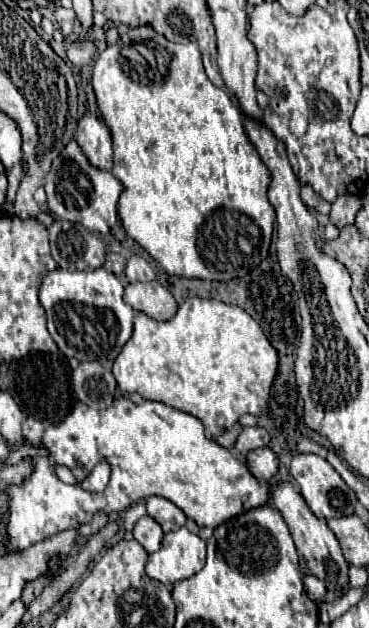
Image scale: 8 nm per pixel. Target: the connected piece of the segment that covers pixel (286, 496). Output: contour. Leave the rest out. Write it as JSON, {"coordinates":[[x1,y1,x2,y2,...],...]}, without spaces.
{"coordinates":[[281,483,277,489,271,491,271,505,275,505,277,511,281,511,291,537,295,541,295,547,299,551,299,555,303,555,303,559,307,561,309,573,315,575,317,579,321,579,325,583,327,589,345,589,349,585,349,563,345,561,339,541,335,539,333,531,327,527,325,521,319,521,311,509,307,507,303,495,295,489,293,483]]}

